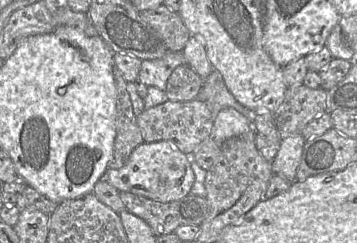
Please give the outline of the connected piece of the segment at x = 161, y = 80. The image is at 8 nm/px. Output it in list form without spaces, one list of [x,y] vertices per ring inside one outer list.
[[[168,51],[163,57],[154,60],[142,60],[137,81],[146,86],[155,86],[165,91],[168,78],[179,65],[186,64],[182,51]]]

